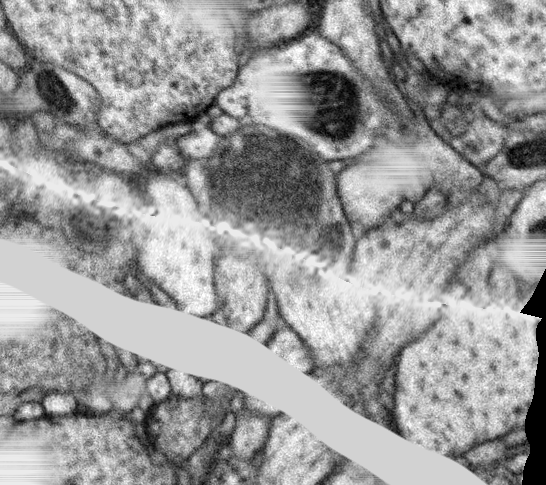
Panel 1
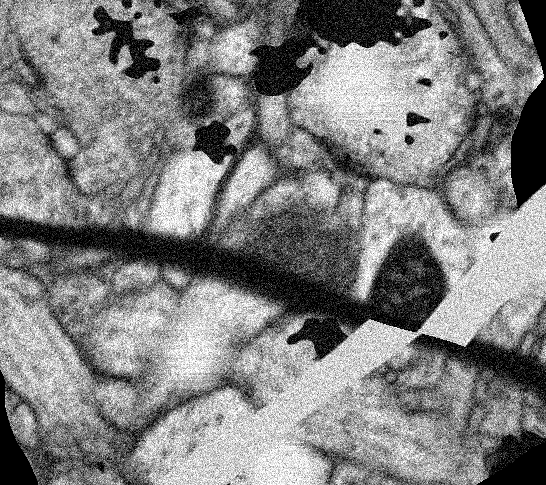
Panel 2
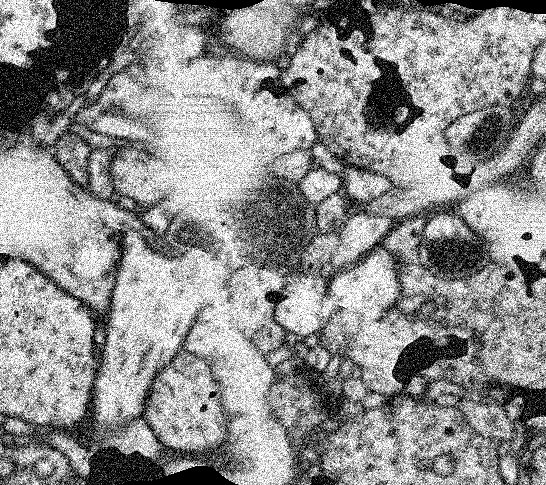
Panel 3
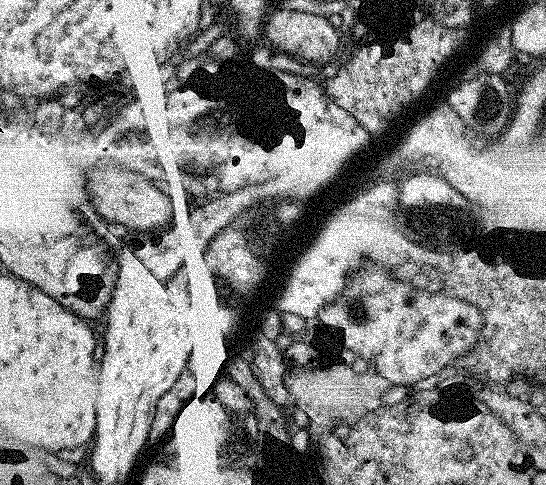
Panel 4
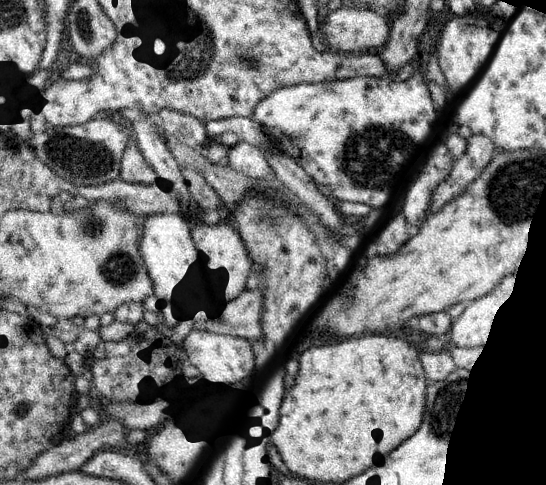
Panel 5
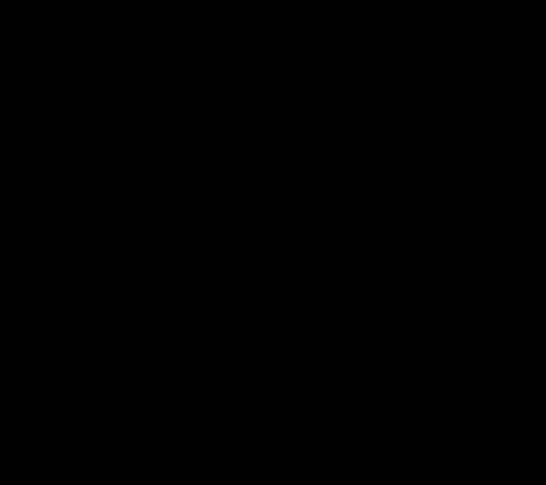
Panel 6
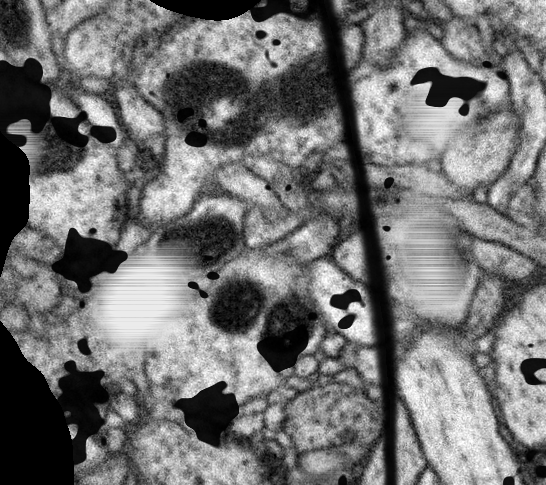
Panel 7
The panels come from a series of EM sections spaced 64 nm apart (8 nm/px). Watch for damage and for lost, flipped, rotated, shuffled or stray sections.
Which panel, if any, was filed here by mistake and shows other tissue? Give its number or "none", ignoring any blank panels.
none

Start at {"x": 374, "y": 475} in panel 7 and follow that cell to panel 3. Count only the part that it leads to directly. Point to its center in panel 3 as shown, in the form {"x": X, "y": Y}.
{"x": 182, "y": 408}

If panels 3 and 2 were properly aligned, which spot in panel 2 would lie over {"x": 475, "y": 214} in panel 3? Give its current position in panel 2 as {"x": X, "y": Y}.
{"x": 242, "y": 61}

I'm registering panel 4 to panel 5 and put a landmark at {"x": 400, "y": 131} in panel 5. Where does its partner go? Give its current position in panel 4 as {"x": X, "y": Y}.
{"x": 213, "y": 111}

